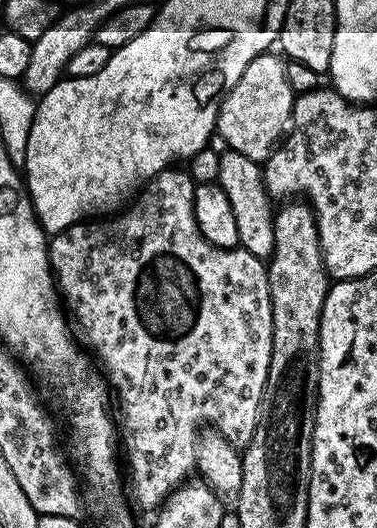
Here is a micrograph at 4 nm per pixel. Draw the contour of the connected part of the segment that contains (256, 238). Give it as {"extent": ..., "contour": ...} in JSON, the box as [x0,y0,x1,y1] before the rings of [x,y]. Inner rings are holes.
{"extent":[215,148,274,259],"contour":[[[225,148],[220,153],[215,184],[220,185],[222,191],[226,191],[226,199],[230,199],[234,220],[238,223],[239,248],[250,251],[250,255],[261,259],[271,257],[274,251],[274,223],[272,222],[274,207],[264,186],[264,170],[261,162],[246,159],[242,151]]]}

